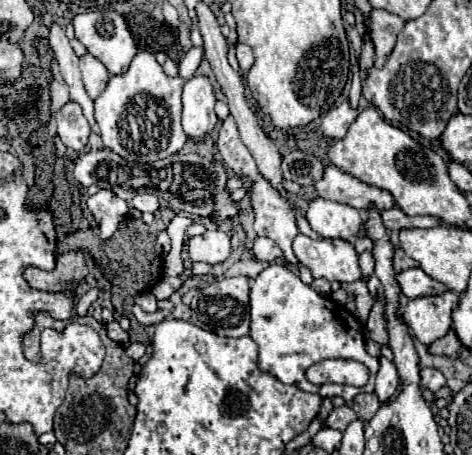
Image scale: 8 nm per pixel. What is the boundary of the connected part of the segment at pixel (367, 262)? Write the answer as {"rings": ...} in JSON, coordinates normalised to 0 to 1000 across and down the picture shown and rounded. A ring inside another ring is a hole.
{"rings":[[[773,549],[769,558],[761,558],[761,585],[765,585],[765,598],[769,598],[769,615],[790,602],[790,589],[794,589],[794,571],[790,571],[790,554],[786,549]]]}

